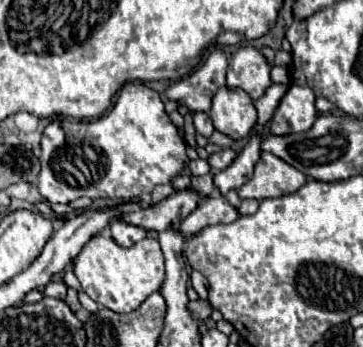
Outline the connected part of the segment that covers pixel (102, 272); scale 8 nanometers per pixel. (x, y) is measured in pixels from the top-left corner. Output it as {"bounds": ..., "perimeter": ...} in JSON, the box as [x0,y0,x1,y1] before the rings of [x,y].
{"bounds":[73,234,165,314],"perimeter":[[[97,234],[73,258],[73,272],[89,298],[113,312],[129,314],[151,292],[157,292],[161,288],[165,280],[165,262],[161,246],[155,238],[147,236],[131,248],[123,248],[111,236]]]}

